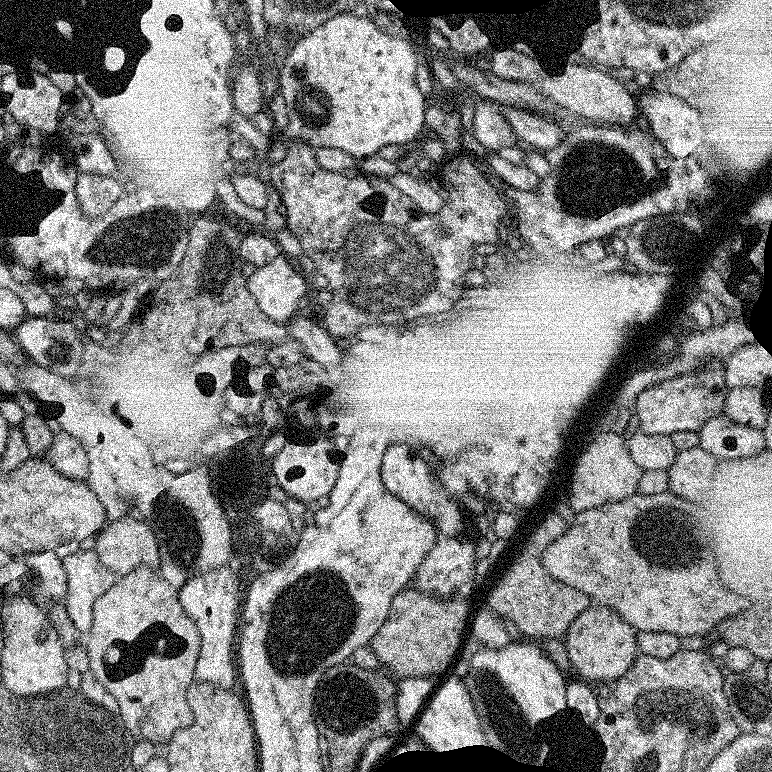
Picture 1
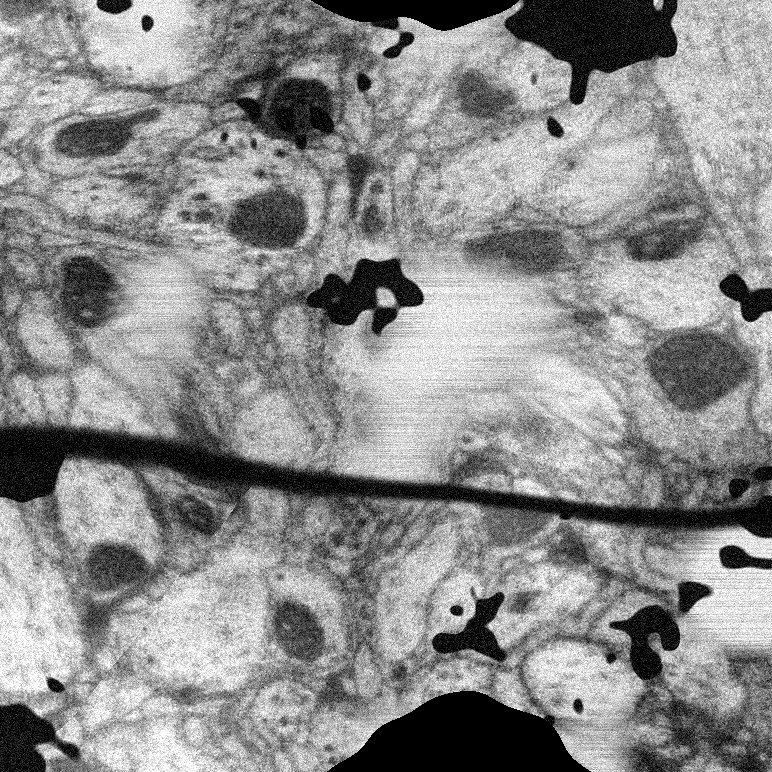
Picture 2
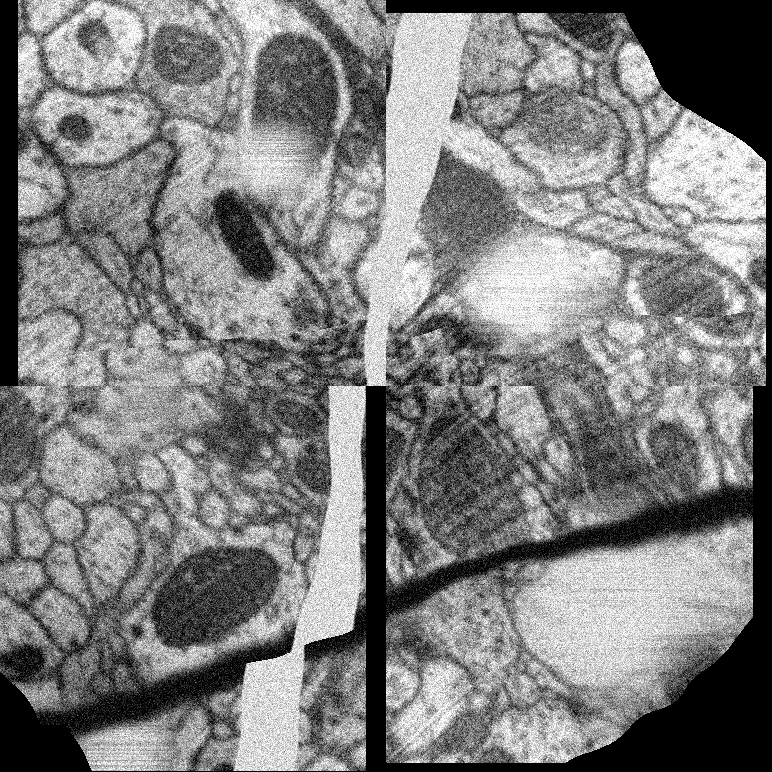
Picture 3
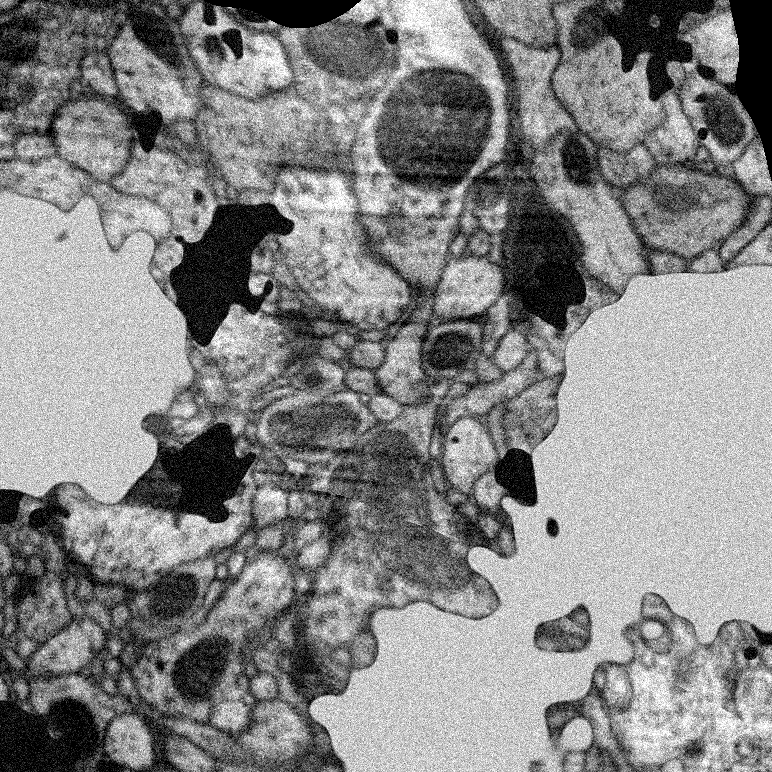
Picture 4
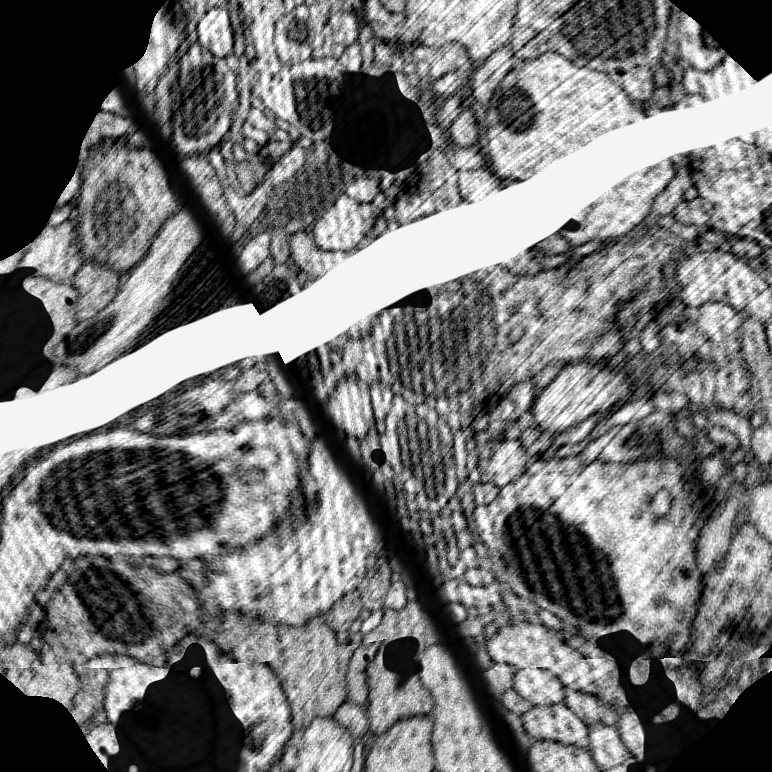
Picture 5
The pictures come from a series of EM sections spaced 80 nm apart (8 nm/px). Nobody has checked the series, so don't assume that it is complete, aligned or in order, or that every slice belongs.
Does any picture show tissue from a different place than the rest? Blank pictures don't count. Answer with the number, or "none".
2

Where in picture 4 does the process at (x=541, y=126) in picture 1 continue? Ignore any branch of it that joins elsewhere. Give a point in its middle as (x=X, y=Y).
(x=232, y=715)

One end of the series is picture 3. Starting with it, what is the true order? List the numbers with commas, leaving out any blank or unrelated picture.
3, 5, 4, 1

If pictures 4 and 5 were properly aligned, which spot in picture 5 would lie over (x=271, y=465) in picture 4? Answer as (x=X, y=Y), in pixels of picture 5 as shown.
(x=469, y=452)

